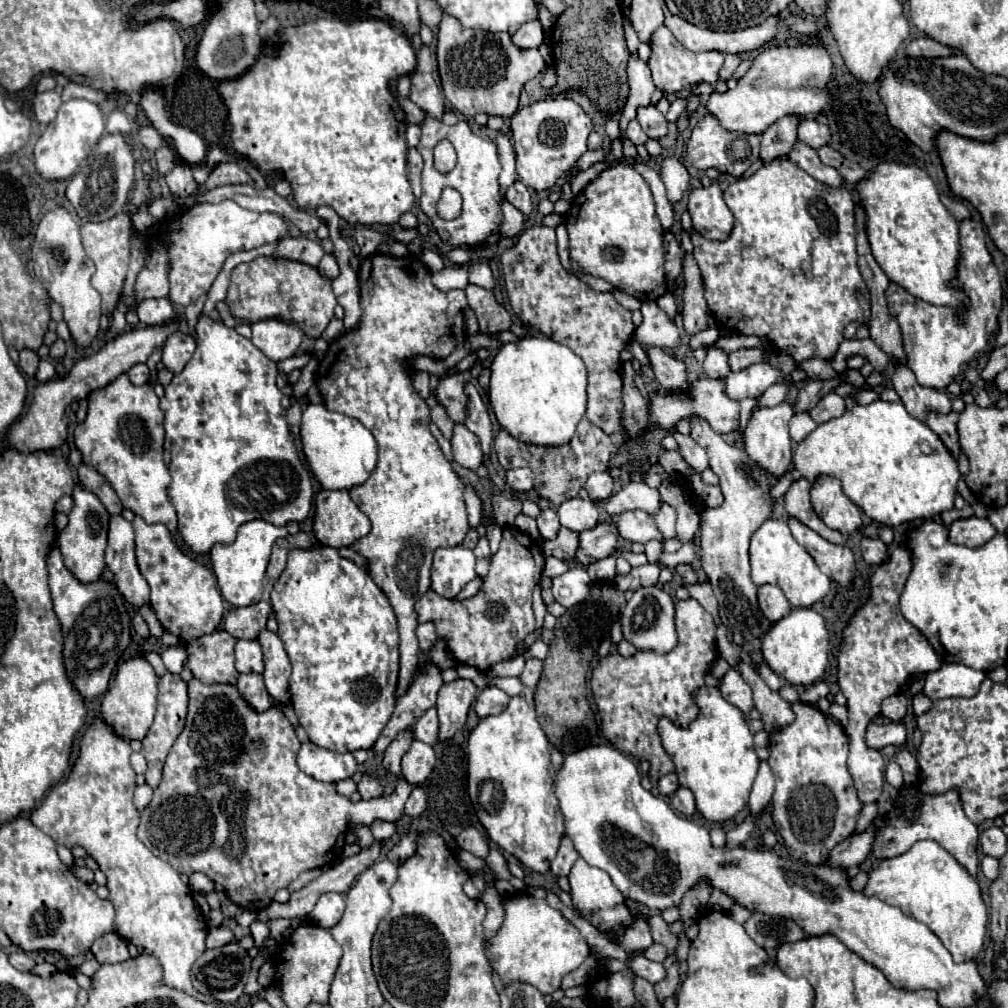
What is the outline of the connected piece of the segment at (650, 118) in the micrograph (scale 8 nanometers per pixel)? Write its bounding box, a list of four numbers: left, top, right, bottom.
[637,106,667,138]

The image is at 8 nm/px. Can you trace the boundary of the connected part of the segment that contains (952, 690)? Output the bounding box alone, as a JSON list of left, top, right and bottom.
[923,662,985,700]

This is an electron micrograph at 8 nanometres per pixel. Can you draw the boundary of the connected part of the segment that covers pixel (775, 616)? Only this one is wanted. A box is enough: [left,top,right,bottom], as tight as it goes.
[757,584,791,622]

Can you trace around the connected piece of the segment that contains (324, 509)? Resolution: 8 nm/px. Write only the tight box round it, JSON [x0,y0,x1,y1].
[313,490,369,548]

